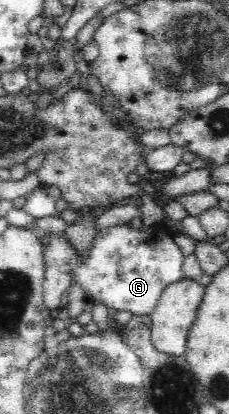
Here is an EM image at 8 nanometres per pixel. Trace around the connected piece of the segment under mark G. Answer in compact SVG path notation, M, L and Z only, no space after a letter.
M122 224L98 230L92 248L86 254L79 255L66 234L51 234L44 232L47 240L41 240L45 258L45 280L43 283L44 305L46 309L60 309L63 294L70 292L70 283L78 283L85 294L93 301L104 303L108 309L118 312L130 312L134 316L150 315L160 301L162 292L169 284L182 280L182 262L184 255L173 241L173 233L164 226L155 226L148 232L133 229L130 225Z

